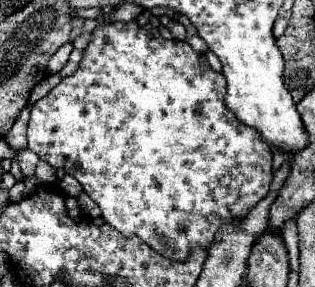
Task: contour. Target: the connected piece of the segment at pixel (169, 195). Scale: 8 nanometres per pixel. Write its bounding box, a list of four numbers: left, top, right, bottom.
[28,19,272,261]

